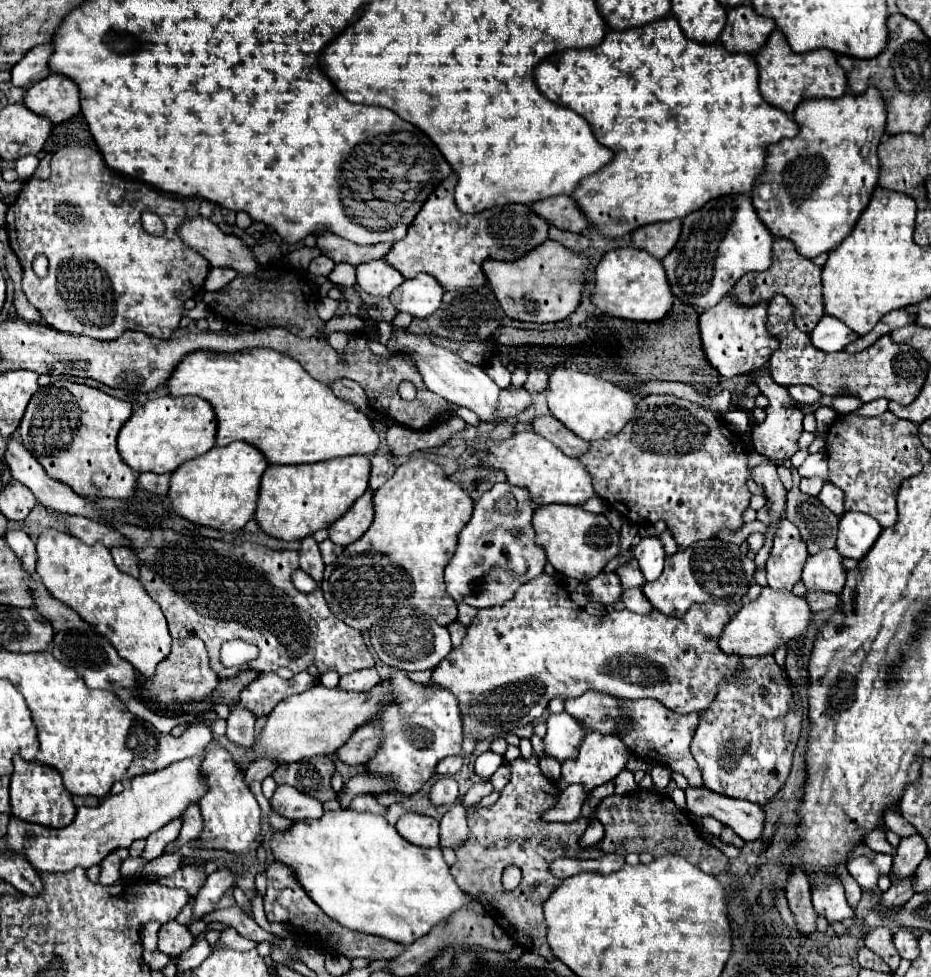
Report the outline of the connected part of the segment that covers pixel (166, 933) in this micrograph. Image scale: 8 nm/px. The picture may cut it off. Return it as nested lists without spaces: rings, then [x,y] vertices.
[[[169,921],[159,929],[159,951],[175,957],[193,945],[193,935],[189,929],[177,921]]]

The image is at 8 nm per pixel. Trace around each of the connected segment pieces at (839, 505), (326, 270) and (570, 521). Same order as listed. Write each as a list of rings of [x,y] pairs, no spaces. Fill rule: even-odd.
[[[825,483],[823,485],[823,489],[821,489],[821,493],[817,495],[819,497],[819,501],[827,507],[827,509],[831,509],[837,517],[841,517],[843,513],[845,513],[845,495],[843,495],[843,491],[839,489],[839,487],[835,487],[833,483]]]
[[[319,255],[319,257],[315,257],[311,263],[309,263],[309,273],[311,275],[329,275],[331,271],[333,271],[333,267],[335,267],[335,263],[333,261],[329,261],[329,257],[325,257],[325,255]]]
[[[541,505],[533,515],[537,543],[545,547],[547,561],[563,575],[589,581],[603,571],[603,567],[621,555],[619,533],[611,527],[603,513],[589,513],[579,505]]]

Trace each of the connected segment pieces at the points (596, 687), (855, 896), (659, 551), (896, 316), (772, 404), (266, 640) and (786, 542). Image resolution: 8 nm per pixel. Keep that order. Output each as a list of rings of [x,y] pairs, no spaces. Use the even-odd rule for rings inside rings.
[[[547,573],[539,575],[537,579],[525,583],[519,587],[517,595],[501,605],[501,607],[489,607],[489,609],[481,609],[477,619],[473,619],[473,623],[467,627],[467,637],[463,639],[461,647],[451,651],[435,669],[433,669],[433,677],[431,677],[431,683],[437,683],[445,689],[449,689],[451,693],[457,695],[459,699],[459,705],[461,705],[461,715],[463,715],[463,733],[471,733],[475,735],[477,739],[495,739],[495,737],[505,737],[509,733],[513,733],[517,727],[523,727],[527,723],[533,723],[535,719],[539,719],[543,715],[543,709],[545,705],[553,699],[553,697],[577,697],[577,695],[583,695],[585,691],[599,691],[599,693],[605,693],[605,695],[611,695],[611,697],[619,697],[619,699],[641,699],[641,697],[651,697],[651,699],[657,699],[661,701],[665,707],[677,711],[677,713],[691,713],[691,711],[705,711],[711,701],[715,699],[717,695],[717,687],[719,683],[727,677],[727,679],[739,679],[743,677],[745,673],[745,667],[741,663],[741,655],[725,655],[719,647],[719,637],[723,633],[723,627],[739,613],[739,609],[743,607],[741,601],[737,603],[727,603],[727,605],[721,605],[721,603],[707,603],[707,605],[693,605],[687,615],[683,617],[669,617],[669,615],[663,615],[661,611],[651,611],[647,615],[639,615],[639,613],[633,613],[629,609],[621,609],[621,611],[611,611],[603,617],[593,617],[589,615],[585,609],[577,607],[575,603],[571,603],[571,599],[565,595],[561,595],[561,585]]]
[[[844,864],[837,865],[835,875],[839,877],[839,881],[841,881],[843,887],[845,887],[845,893],[847,893],[847,901],[849,901],[849,905],[855,907],[855,905],[859,903],[859,899],[861,899],[861,889],[859,889],[857,881],[847,873]]]
[[[645,537],[641,539],[641,543],[633,549],[641,573],[645,575],[647,581],[655,581],[661,571],[663,571],[663,559],[665,559],[665,551],[663,551],[663,543],[657,537]]]
[[[897,309],[897,311],[891,311],[889,315],[885,315],[883,321],[889,323],[891,329],[895,329],[895,327],[903,327],[907,323],[913,323],[915,321],[915,315],[909,313],[909,311],[905,311],[905,309]]]
[[[761,367],[757,371],[751,373],[755,385],[761,389],[761,393],[769,399],[769,405],[765,407],[765,413],[767,413],[767,419],[761,423],[761,425],[755,425],[753,431],[751,431],[751,439],[753,439],[753,447],[757,453],[777,461],[777,459],[789,459],[793,457],[795,451],[799,451],[799,445],[797,445],[797,439],[803,431],[803,411],[799,409],[799,403],[795,403],[787,391],[787,387],[781,387],[779,383],[773,381],[771,373],[767,367]]]
[[[113,523],[113,529],[119,531],[127,541],[131,541],[129,545],[139,557],[139,581],[145,587],[145,591],[159,603],[169,623],[171,637],[173,639],[199,637],[209,651],[209,665],[219,675],[219,679],[233,677],[247,669],[265,673],[265,671],[277,671],[281,667],[287,667],[293,673],[299,673],[315,665],[319,673],[337,671],[339,675],[345,675],[359,669],[375,667],[373,651],[367,645],[363,633],[341,623],[333,615],[333,611],[329,611],[329,605],[321,595],[321,589],[313,593],[301,593],[295,589],[291,575],[293,571],[299,569],[297,551],[277,551],[259,543],[231,545],[225,541],[205,539],[205,537],[201,537],[197,545],[197,539],[187,535],[179,535],[179,533],[175,535],[163,529],[155,529],[153,535],[151,529],[125,525],[125,523]],[[229,639],[251,641],[253,645],[259,647],[259,657],[241,667],[231,667],[231,669],[223,667],[219,663],[219,647]]]
[[[781,519],[779,531],[773,539],[771,555],[767,559],[769,587],[791,591],[793,585],[801,579],[807,557],[809,553],[799,535],[799,529],[791,521]]]

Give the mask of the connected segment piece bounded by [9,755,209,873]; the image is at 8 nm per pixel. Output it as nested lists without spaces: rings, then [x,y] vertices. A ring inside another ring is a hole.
[[[195,755],[193,759],[171,763],[155,773],[135,775],[129,779],[123,793],[109,795],[99,807],[79,807],[73,823],[61,829],[11,817],[9,849],[25,853],[29,863],[43,873],[65,873],[75,867],[89,869],[91,865],[101,863],[103,857],[113,849],[129,847],[135,839],[147,839],[165,823],[183,815],[189,805],[197,803],[209,789],[201,771],[201,763],[203,755]]]

